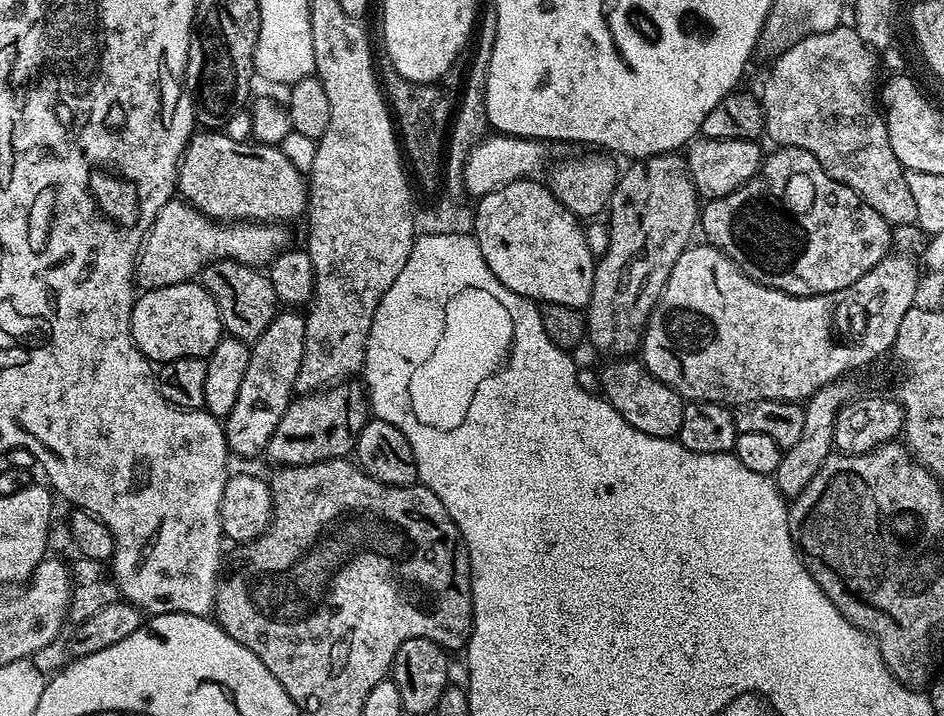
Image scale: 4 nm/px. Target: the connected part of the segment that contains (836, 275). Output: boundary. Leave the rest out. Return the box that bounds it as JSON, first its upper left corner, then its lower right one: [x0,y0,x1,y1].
[698,146,893,296]

